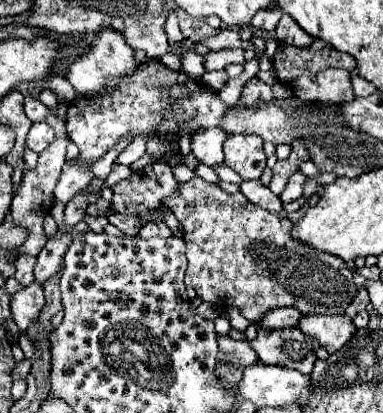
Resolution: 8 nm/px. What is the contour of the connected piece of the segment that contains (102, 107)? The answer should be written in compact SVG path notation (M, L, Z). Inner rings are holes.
M149 60L143 64L137 64L135 72L129 76L119 78L117 82L109 82L107 90L99 96L89 96L89 98L75 98L69 108L67 108L67 136L79 146L79 160L71 162L71 166L63 166L57 188L54 190L55 200L59 202L69 202L75 194L81 192L89 182L91 182L91 172L87 170L89 160L101 158L105 152L109 152L121 138L125 136L139 136L147 134L147 154L153 160L165 160L171 154L181 154L179 150L179 132L189 128L191 132L197 132L201 128L219 128L223 114L229 110L227 104L223 104L217 96L217 92L211 92L205 84L199 80L187 76L181 70L169 70L165 64L159 60Z

